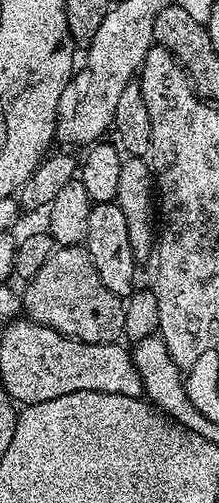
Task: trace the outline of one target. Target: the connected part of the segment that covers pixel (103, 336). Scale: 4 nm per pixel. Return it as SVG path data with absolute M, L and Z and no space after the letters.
M63 245L48 255L44 267L25 282L20 305L25 316L44 327L84 343L109 345L123 336L126 327L126 306L96 275L90 252L82 245Z

